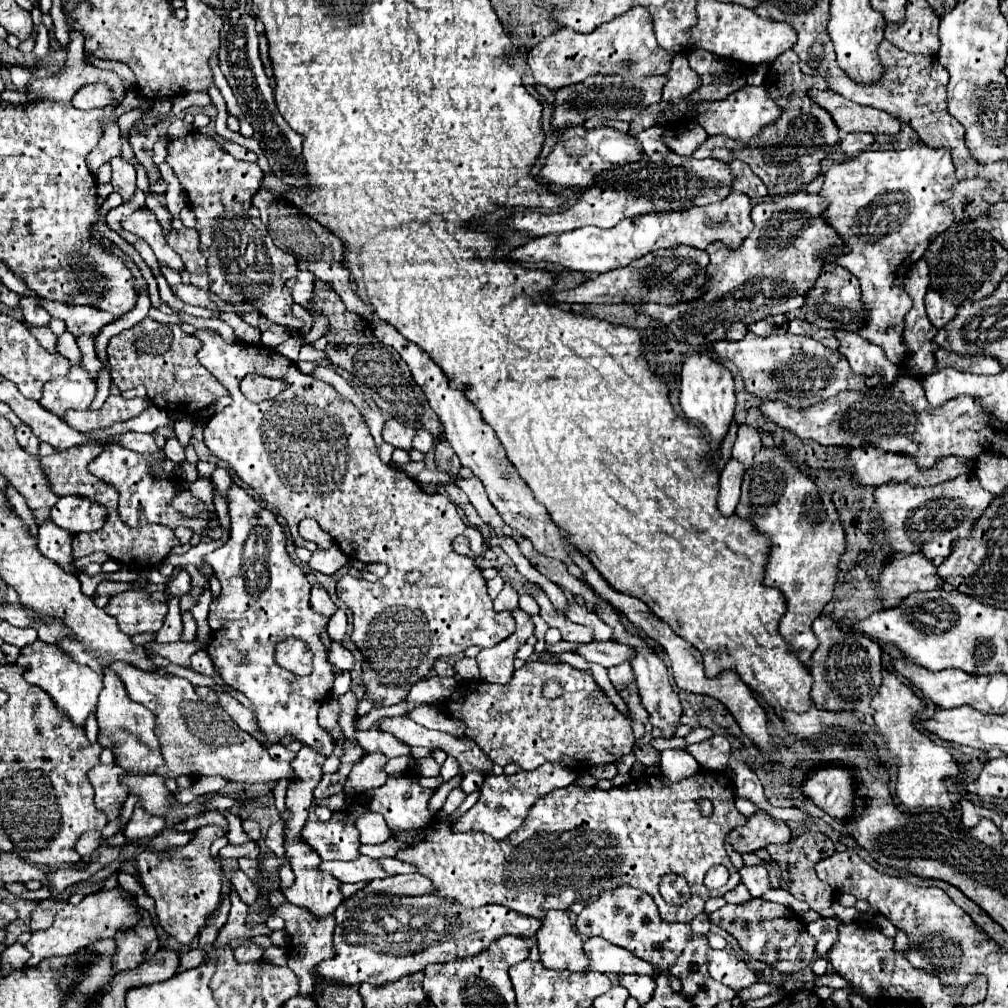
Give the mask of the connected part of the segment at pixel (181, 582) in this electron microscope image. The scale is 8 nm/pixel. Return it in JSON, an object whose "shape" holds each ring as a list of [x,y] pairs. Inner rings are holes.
{"shape":[[[182,568],[178,574],[174,574],[174,578],[168,582],[168,594],[172,592],[174,594],[174,590],[178,592],[178,596],[182,594],[182,592],[186,592],[190,588],[190,574]],[[182,590],[182,592],[180,592]]]}

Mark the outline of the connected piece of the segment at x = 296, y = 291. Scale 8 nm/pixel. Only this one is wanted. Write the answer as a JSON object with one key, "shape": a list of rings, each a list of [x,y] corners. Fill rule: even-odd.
{"shape":[[[300,272],[296,278],[288,280],[288,286],[292,288],[292,298],[296,304],[300,304],[302,308],[310,306],[312,302],[312,292],[314,292],[314,274],[310,272]]]}

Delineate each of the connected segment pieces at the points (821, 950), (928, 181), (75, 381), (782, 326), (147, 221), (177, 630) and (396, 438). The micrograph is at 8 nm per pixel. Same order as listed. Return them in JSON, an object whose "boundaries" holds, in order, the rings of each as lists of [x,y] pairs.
{"boundaries":[[[[818,918],[816,922],[810,922],[806,928],[810,932],[810,936],[818,936],[818,944],[816,944],[816,954],[818,956],[826,956],[828,950],[832,948],[832,944],[838,938],[838,918]]],[[[912,144],[912,146],[904,148],[904,150],[864,150],[864,152],[852,156],[852,158],[848,158],[848,160],[844,160],[844,162],[840,162],[840,164],[834,164],[834,166],[828,170],[826,180],[824,180],[824,186],[822,186],[822,190],[820,190],[820,196],[822,196],[822,198],[828,198],[828,202],[830,202],[830,206],[828,206],[824,218],[836,228],[836,232],[840,234],[840,238],[842,238],[842,240],[846,242],[846,246],[850,248],[848,254],[836,254],[836,256],[832,254],[832,262],[834,262],[834,264],[840,264],[840,266],[844,266],[844,268],[848,268],[848,270],[858,278],[862,290],[861,301],[862,304],[864,304],[864,310],[868,312],[868,322],[866,322],[866,326],[864,326],[862,330],[858,330],[858,334],[860,334],[862,338],[866,338],[868,342],[880,346],[880,348],[884,350],[886,358],[888,358],[890,362],[894,362],[894,364],[900,364],[900,362],[904,360],[904,356],[906,356],[906,346],[904,346],[904,340],[902,340],[902,332],[904,332],[904,316],[906,316],[908,310],[912,308],[912,300],[910,300],[908,294],[904,292],[904,278],[906,278],[906,274],[908,274],[910,264],[914,264],[914,262],[918,262],[918,260],[922,258],[924,250],[928,248],[930,236],[942,234],[944,230],[948,230],[948,228],[954,224],[952,210],[946,206],[946,200],[952,196],[952,186],[954,186],[956,182],[958,182],[958,180],[956,180],[956,176],[954,176],[954,164],[952,164],[952,154],[950,154],[950,150],[946,150],[946,148],[932,148],[932,146],[926,146],[926,144]]],[[[72,366],[68,376],[54,378],[44,386],[40,406],[56,416],[64,416],[68,410],[84,410],[96,396],[96,384],[88,378],[82,366]]],[[[768,316],[762,318],[760,322],[754,322],[748,326],[748,331],[756,336],[772,336],[772,334],[782,334],[788,330],[788,320],[786,316]]],[[[140,208],[132,216],[122,220],[122,228],[130,230],[132,234],[136,234],[140,238],[144,238],[150,244],[150,248],[154,250],[154,254],[160,262],[168,264],[170,268],[174,268],[178,272],[184,270],[184,264],[180,260],[180,256],[168,246],[168,242],[164,238],[164,232],[162,232],[162,226],[158,224],[154,212],[146,210],[146,208]]],[[[174,596],[168,604],[168,614],[164,618],[164,626],[160,628],[160,632],[156,632],[156,642],[166,644],[166,642],[178,642],[180,634],[182,634],[182,616],[180,616],[180,608],[174,608],[178,602],[178,596]]],[[[394,418],[386,420],[386,426],[382,430],[382,438],[384,442],[402,448],[402,450],[410,450],[412,448],[412,438],[414,438],[414,428],[404,426],[400,422],[396,422]]]]}

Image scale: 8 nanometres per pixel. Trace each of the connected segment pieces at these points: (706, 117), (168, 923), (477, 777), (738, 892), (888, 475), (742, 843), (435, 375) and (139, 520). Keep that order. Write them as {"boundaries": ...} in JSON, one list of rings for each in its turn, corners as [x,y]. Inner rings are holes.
{"boundaries":[[[[744,86],[740,90],[736,90],[734,94],[730,94],[728,98],[724,100],[708,100],[708,102],[700,102],[700,104],[688,104],[686,100],[680,100],[678,104],[674,104],[672,108],[668,108],[658,120],[656,124],[658,126],[666,126],[668,122],[672,122],[672,116],[676,114],[688,114],[692,116],[710,136],[714,134],[724,134],[724,136],[730,136],[730,138],[736,138],[736,140],[742,140],[744,144],[750,142],[754,136],[760,134],[762,126],[774,122],[782,112],[780,112],[780,106],[768,96],[766,88],[764,86]]],[[[202,826],[194,832],[194,838],[184,848],[176,848],[172,858],[156,850],[144,850],[136,856],[142,884],[146,894],[156,902],[162,928],[182,944],[190,944],[206,924],[206,916],[220,906],[222,866],[210,856],[210,844],[224,834],[226,830],[222,826]]],[[[474,770],[474,772],[468,772],[468,774],[464,774],[464,780],[462,780],[462,790],[464,790],[466,794],[472,794],[472,792],[480,790],[482,782],[484,782],[484,776],[482,776],[482,772],[478,772],[478,770]]],[[[740,882],[734,890],[730,890],[728,894],[724,894],[724,900],[728,902],[728,904],[744,904],[744,902],[748,902],[752,896],[750,896],[750,892],[748,892],[748,888]]],[[[874,446],[854,448],[850,452],[850,462],[854,468],[854,478],[860,480],[860,484],[864,484],[864,486],[880,486],[880,484],[888,484],[888,482],[908,482],[910,486],[936,486],[940,482],[948,482],[952,478],[958,478],[966,470],[972,470],[972,468],[968,468],[970,460],[964,460],[958,456],[948,456],[948,458],[936,460],[936,464],[932,468],[920,470],[910,454],[882,452],[882,450],[876,450]]],[[[758,810],[756,816],[748,818],[748,824],[730,832],[730,846],[738,854],[754,854],[768,844],[784,844],[790,840],[790,828],[786,822],[778,822],[766,812]]],[[[372,314],[372,332],[374,332],[374,336],[382,344],[392,346],[400,354],[400,358],[404,358],[404,362],[408,364],[408,368],[412,372],[412,378],[422,388],[422,392],[426,394],[432,410],[442,420],[442,424],[446,428],[446,440],[450,442],[450,446],[458,454],[462,466],[470,468],[482,480],[482,484],[486,488],[486,494],[488,494],[488,500],[498,510],[498,514],[502,516],[502,520],[510,528],[514,528],[520,536],[528,538],[538,554],[564,562],[566,568],[568,568],[568,572],[574,578],[578,578],[578,580],[584,582],[584,576],[580,574],[580,568],[572,562],[572,558],[568,558],[568,548],[564,548],[564,536],[562,536],[562,532],[552,522],[552,518],[546,512],[546,508],[532,498],[532,492],[518,478],[516,470],[512,470],[512,466],[508,464],[508,460],[504,460],[504,452],[500,448],[500,442],[498,442],[494,430],[488,424],[484,424],[484,420],[480,418],[480,412],[472,406],[472,402],[468,402],[468,398],[460,390],[454,390],[454,388],[448,386],[446,374],[442,374],[440,366],[436,362],[432,362],[432,358],[428,356],[428,352],[424,352],[420,346],[408,342],[404,336],[398,334],[396,328],[392,328],[386,322],[382,322],[376,314]],[[506,472],[512,476],[510,480],[504,478]]],[[[106,444],[104,452],[88,464],[88,470],[94,476],[100,476],[104,482],[118,488],[118,492],[120,492],[120,506],[118,506],[120,518],[122,518],[122,522],[126,522],[132,528],[138,528],[144,524],[162,524],[172,530],[178,526],[184,526],[184,528],[190,528],[194,534],[210,530],[212,522],[218,522],[214,506],[200,500],[198,502],[200,516],[186,518],[170,504],[174,500],[174,496],[182,490],[182,484],[180,484],[180,478],[156,478],[152,474],[152,462],[164,462],[164,460],[166,460],[166,456],[162,450],[154,452],[154,454],[140,454],[140,452],[128,450],[120,444]]]]}

